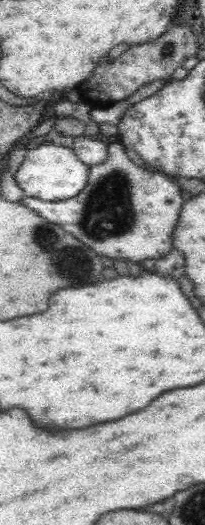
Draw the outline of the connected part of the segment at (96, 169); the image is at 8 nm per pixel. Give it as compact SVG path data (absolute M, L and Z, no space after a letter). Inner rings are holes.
M118 139L108 141L107 146L108 158L103 163L89 168L87 185L75 197L61 202L48 202L23 195L17 203L37 212L48 223L58 224L64 231L81 239L81 243L85 243L92 251L109 259L131 259L138 263L144 259L159 259L172 251L172 232L183 205L179 194L180 185L163 172L137 166L127 156L126 148Z

